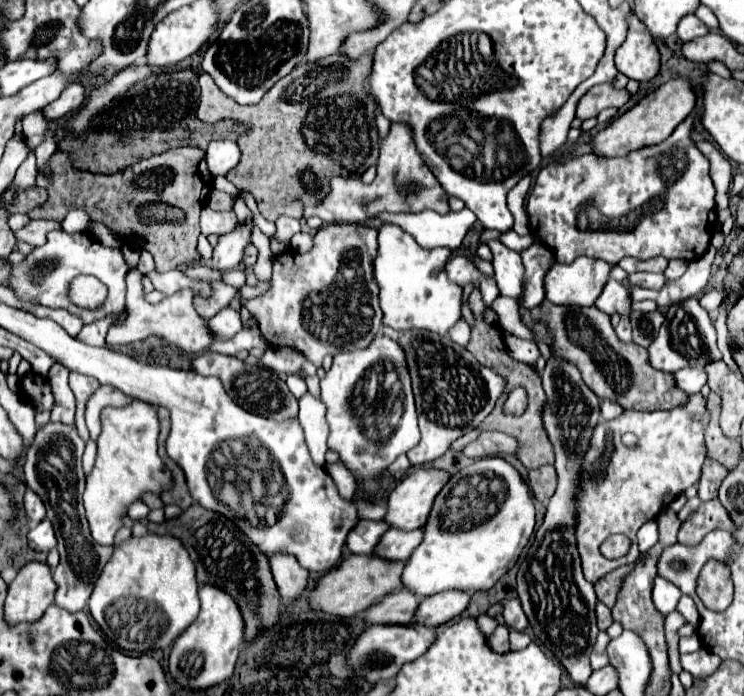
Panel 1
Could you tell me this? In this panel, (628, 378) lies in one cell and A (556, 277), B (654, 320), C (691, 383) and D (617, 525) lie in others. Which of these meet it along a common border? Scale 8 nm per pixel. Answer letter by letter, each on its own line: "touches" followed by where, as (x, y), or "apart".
A: touches (568, 305)
B: touches (639, 345)
C: touches (677, 386)
D: touches (657, 409)

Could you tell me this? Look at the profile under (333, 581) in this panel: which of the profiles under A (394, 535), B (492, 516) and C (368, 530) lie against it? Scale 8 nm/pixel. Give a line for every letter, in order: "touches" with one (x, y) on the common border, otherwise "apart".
A: touches (386, 559)
B: touches (401, 575)
C: touches (361, 554)

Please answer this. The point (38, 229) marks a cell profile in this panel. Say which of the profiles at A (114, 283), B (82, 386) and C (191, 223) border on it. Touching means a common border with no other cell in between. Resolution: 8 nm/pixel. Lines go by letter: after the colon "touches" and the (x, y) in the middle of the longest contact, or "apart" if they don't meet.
A: touches (45, 236)
B: apart
C: touches (46, 219)

